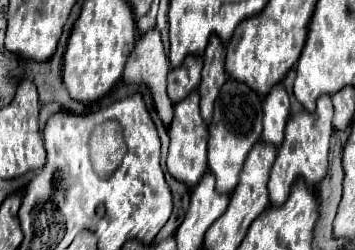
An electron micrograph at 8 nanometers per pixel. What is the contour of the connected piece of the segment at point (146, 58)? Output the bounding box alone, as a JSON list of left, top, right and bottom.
[123,27,173,127]

